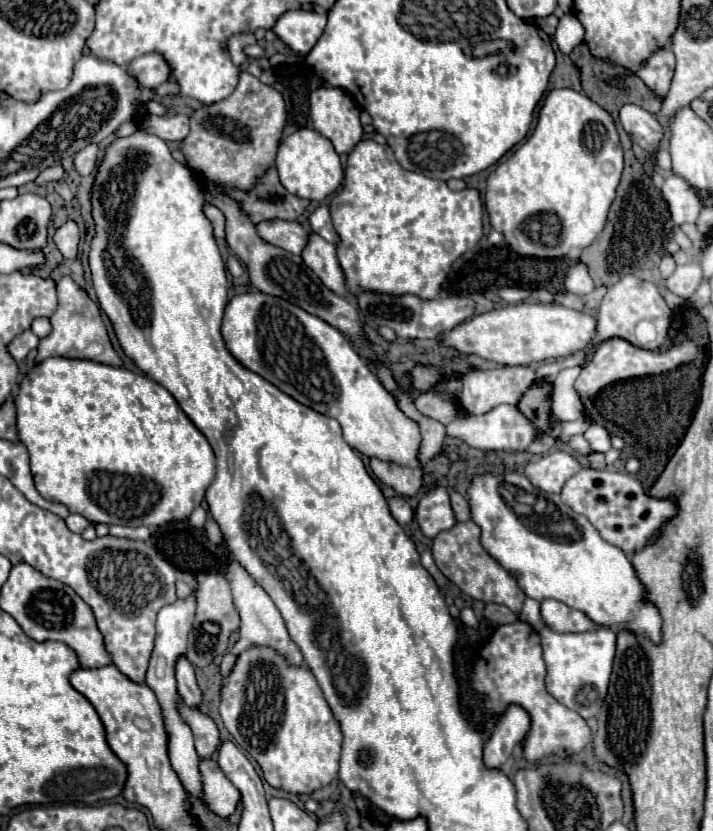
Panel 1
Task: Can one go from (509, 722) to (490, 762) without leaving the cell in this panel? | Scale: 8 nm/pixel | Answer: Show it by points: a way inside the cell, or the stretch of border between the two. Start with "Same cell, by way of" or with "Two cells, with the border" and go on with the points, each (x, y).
Same cell, by way of (497, 739)

